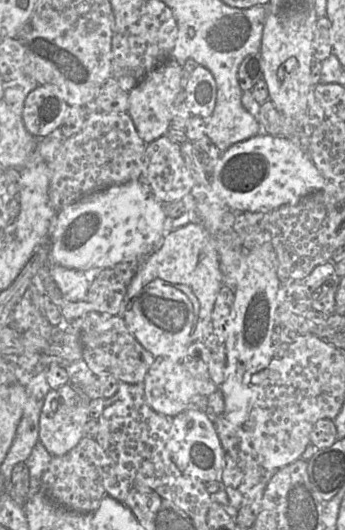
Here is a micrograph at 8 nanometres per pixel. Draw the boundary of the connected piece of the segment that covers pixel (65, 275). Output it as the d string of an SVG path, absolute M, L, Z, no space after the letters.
M48 262L48 267L54 282L66 300L76 302L86 299L91 282L89 273L50 262Z

